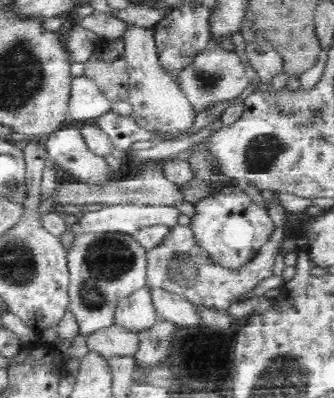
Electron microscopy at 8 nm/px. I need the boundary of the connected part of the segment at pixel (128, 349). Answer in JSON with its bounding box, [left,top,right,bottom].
[86,326,139,359]

